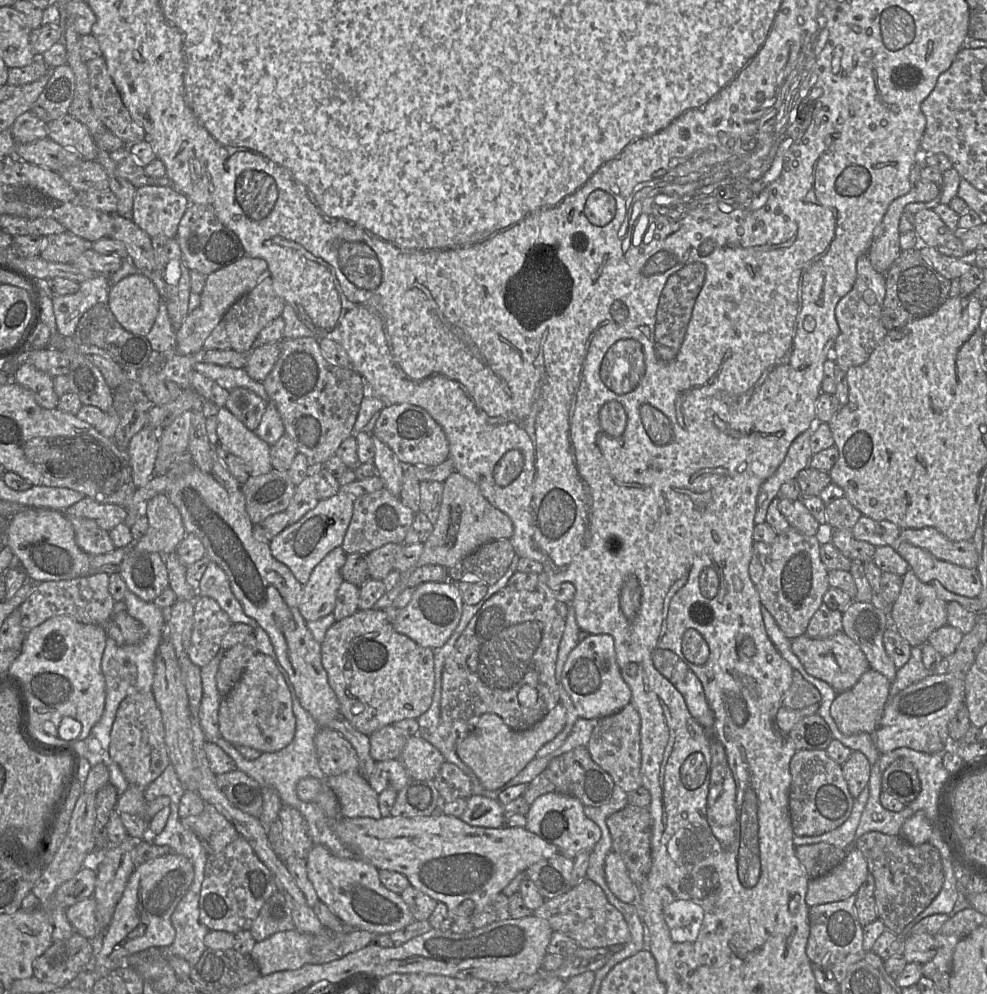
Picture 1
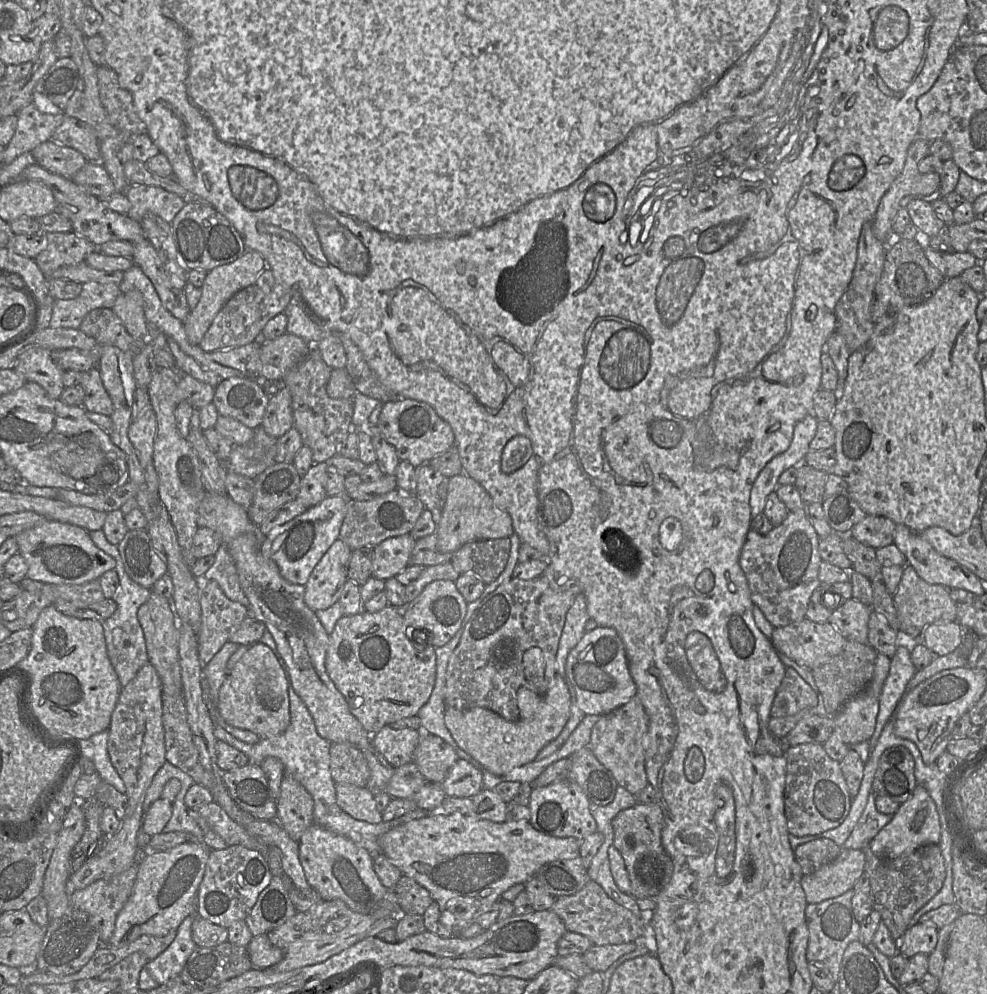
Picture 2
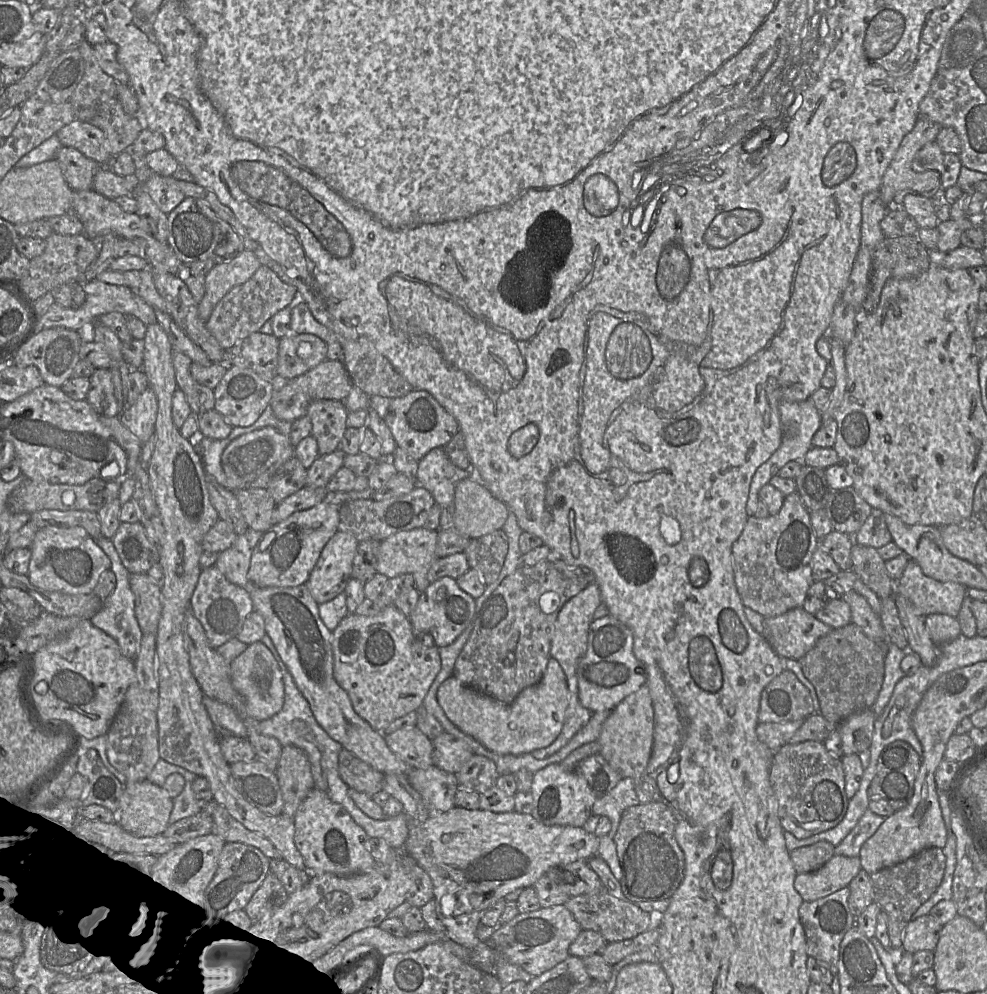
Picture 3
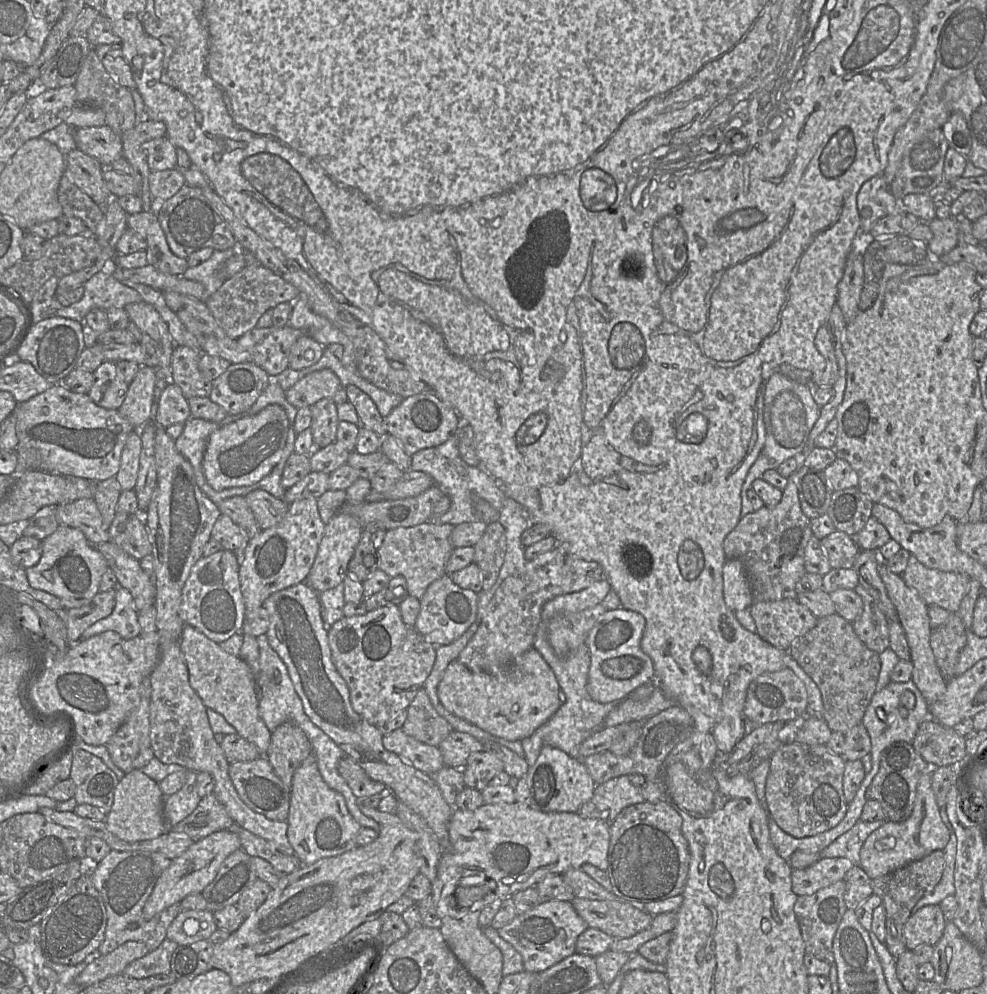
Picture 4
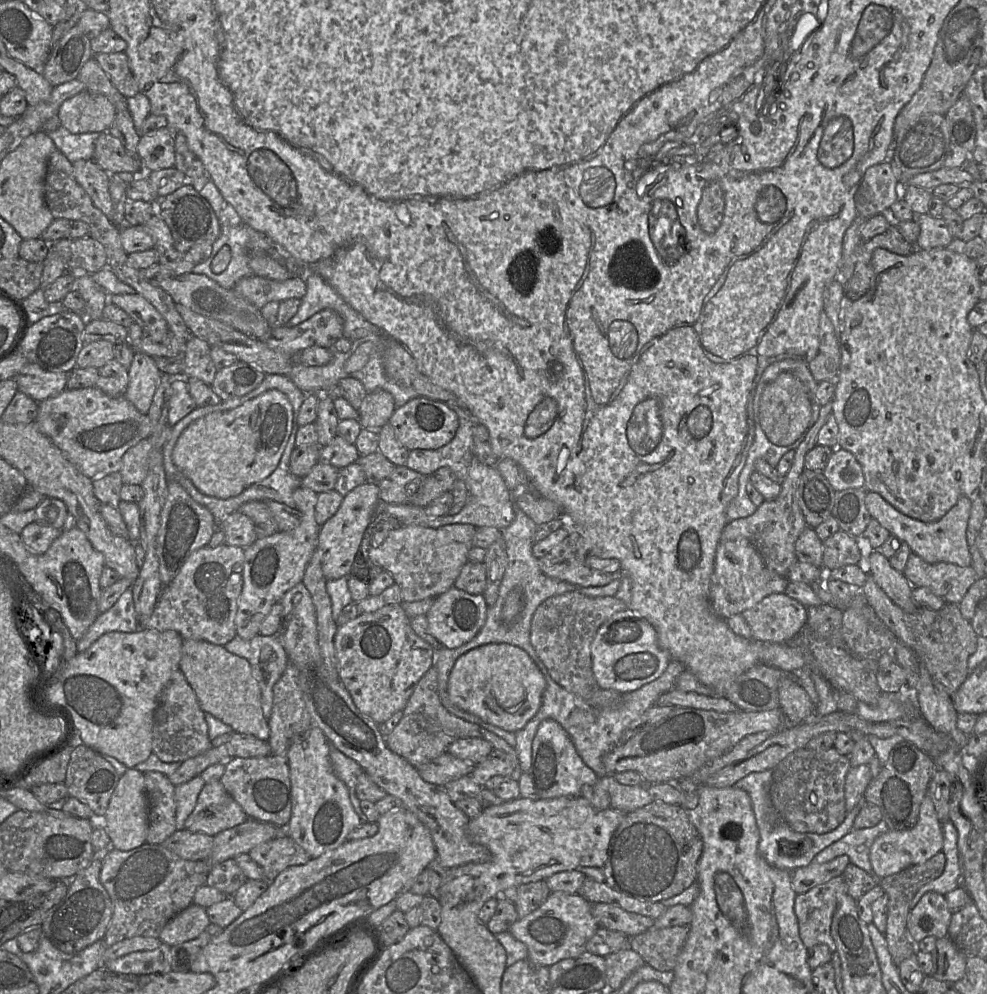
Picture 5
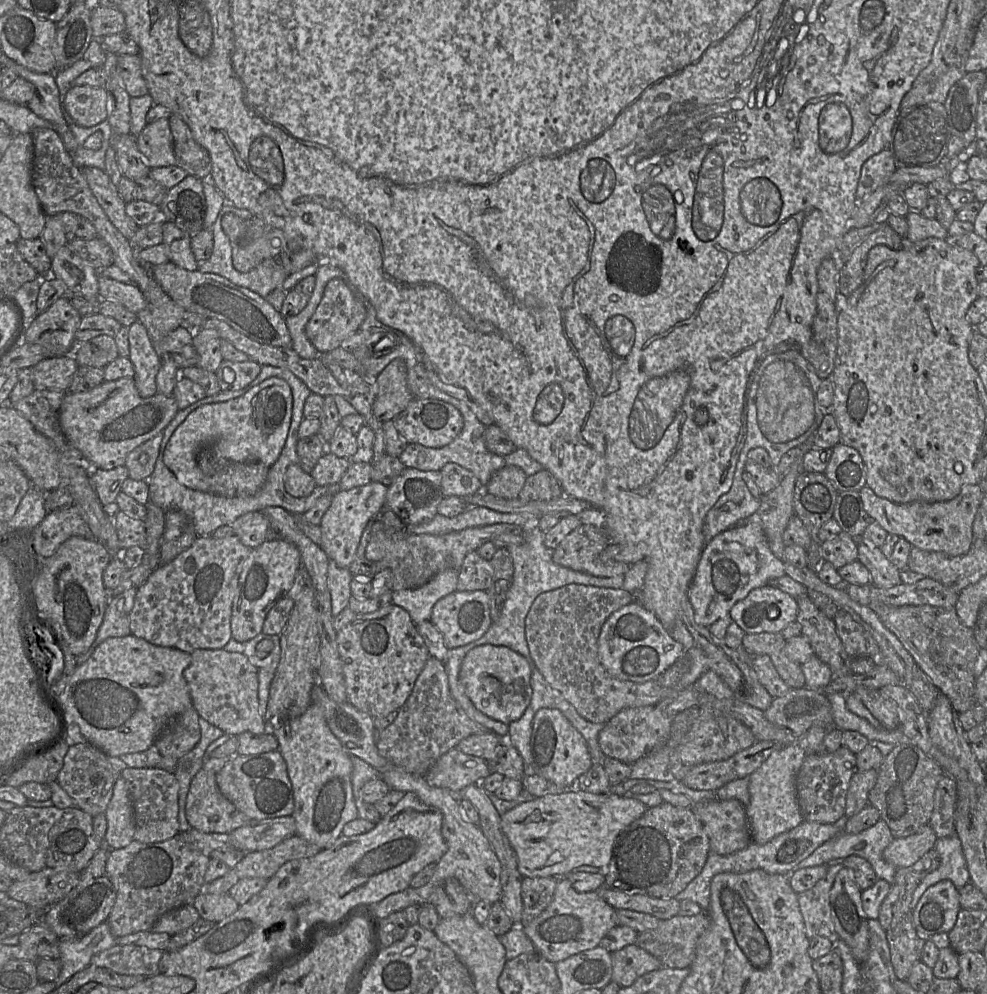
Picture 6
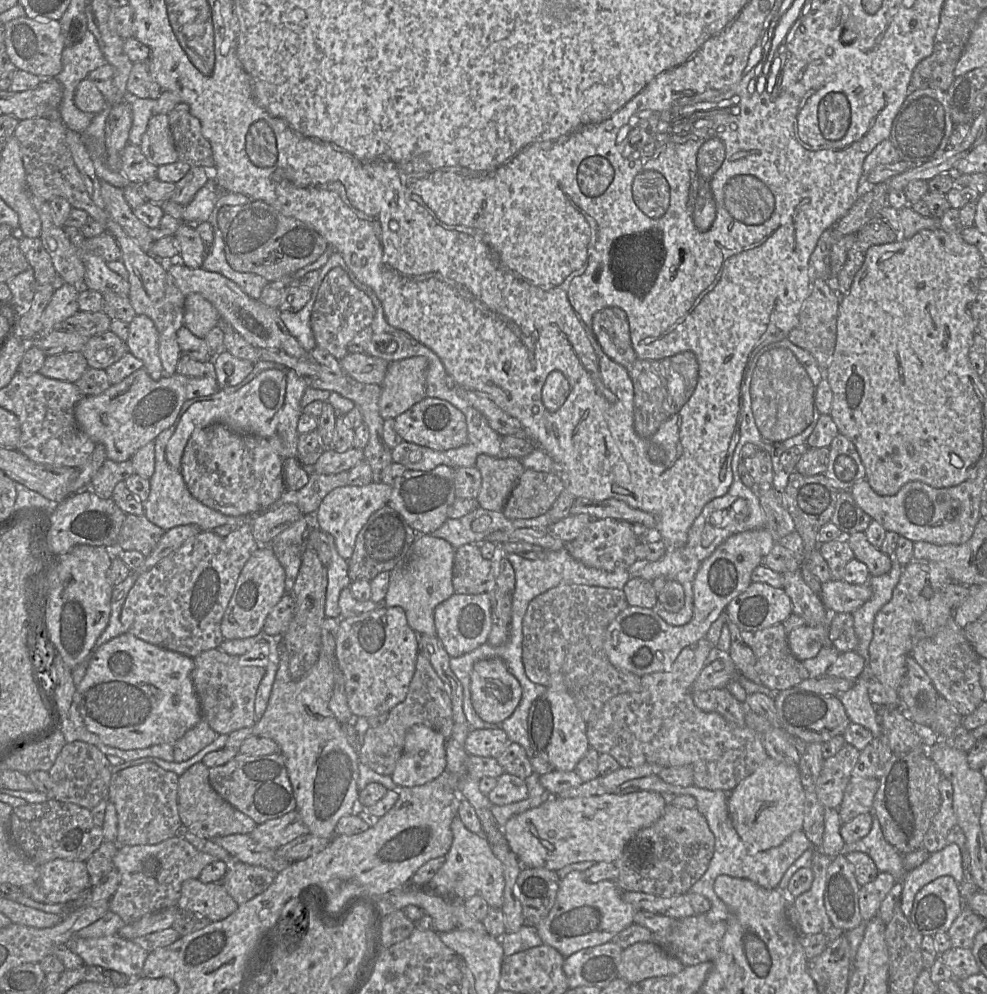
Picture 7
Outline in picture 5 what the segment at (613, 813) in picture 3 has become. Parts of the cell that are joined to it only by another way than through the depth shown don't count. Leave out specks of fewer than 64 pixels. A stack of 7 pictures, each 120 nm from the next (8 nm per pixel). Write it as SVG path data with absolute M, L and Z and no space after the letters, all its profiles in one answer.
M613 775L600 778L603 788L609 793L610 807L624 814L651 804L654 799L643 786L627 786L619 783Z

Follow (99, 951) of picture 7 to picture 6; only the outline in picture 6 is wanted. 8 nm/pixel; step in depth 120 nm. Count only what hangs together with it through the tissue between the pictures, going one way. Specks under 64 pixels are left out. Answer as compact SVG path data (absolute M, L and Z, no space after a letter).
M119 945L104 950L91 959L91 964L118 974L151 977L159 974L164 951L145 946Z

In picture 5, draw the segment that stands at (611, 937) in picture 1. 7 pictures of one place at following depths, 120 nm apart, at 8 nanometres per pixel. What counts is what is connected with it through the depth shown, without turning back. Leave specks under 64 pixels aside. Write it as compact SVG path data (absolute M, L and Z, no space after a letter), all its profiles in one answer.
M593 903L592 915L599 927L620 931L628 937L639 935L654 925L651 917L628 912L613 904Z

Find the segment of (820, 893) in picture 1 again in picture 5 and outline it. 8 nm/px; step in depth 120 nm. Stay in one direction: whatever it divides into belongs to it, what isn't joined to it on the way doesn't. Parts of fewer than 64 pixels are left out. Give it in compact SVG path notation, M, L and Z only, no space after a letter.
M841 855L825 863L810 863L791 872L791 882L797 894L824 884L834 877L841 876L850 863L847 855Z

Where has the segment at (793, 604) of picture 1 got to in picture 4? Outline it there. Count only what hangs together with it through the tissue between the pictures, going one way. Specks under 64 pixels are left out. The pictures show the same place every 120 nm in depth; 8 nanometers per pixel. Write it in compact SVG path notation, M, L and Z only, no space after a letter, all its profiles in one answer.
M795 472L787 478L787 485L782 491L780 502L774 507L764 505L759 510L743 516L735 528L725 537L723 549L727 559L737 559L743 564L750 584L753 603L785 598L796 599L796 584L806 573L804 550L812 536L811 520L801 510Z

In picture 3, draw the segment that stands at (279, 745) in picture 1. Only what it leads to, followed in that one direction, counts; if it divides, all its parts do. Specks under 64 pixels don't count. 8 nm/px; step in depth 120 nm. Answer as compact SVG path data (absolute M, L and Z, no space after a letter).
M257 641L230 663L230 678L233 687L244 697L247 715L257 721L277 714L284 704L284 684L280 667L269 648Z

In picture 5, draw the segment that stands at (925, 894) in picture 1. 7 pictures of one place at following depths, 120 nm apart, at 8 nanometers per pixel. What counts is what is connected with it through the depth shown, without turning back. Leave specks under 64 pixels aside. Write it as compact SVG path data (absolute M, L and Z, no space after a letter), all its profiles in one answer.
M943 852L928 859L922 864L906 868L896 874L889 875L880 880L880 885L888 896L888 919L885 932L888 950L893 963L898 965L913 954L916 954L916 944L909 935L907 919L911 911L910 904L917 892L927 883L938 878L944 870L946 858Z

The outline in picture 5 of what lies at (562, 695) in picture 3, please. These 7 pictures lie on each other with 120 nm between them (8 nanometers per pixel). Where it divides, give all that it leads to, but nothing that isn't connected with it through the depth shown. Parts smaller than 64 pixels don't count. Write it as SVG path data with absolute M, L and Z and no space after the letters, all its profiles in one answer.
M486 644L460 656L449 675L451 702L484 722L516 733L537 714L547 682L531 657L510 644Z

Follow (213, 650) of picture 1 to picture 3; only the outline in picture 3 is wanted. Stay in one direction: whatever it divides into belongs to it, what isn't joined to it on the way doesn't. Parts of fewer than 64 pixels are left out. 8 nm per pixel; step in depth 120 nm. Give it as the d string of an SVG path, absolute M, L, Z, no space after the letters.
M211 566L201 570L190 599L190 609L203 626L210 645L217 649L237 636L254 606L247 589L229 582L217 567Z

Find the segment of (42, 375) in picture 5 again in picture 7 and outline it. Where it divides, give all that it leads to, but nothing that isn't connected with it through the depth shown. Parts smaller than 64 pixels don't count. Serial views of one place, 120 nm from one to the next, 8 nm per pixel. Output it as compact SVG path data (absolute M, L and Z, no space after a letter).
M67 352L47 356L39 373L48 378L75 383L88 368L82 352Z

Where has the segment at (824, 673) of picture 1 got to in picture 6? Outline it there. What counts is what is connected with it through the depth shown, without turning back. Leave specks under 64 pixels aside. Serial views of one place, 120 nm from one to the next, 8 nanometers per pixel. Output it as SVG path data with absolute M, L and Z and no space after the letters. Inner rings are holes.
M769 585L753 589L729 611L731 619L747 634L781 633L796 621L798 605L796 599L786 592ZM776 606L779 615L770 619L767 610Z

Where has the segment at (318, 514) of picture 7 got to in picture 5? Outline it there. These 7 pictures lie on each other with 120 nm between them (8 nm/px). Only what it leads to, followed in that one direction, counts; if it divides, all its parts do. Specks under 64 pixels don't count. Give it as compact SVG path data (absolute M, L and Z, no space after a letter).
M364 483L349 494L336 512L321 528L318 535L318 552L321 557L323 575L327 581L348 578L354 559L360 548L364 533L380 503L379 487Z

